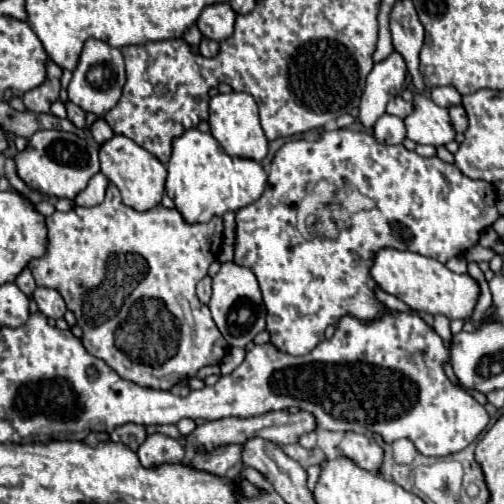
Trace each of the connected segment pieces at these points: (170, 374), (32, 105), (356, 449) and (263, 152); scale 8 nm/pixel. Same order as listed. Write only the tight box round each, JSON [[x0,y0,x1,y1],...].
[[29,184,227,390],[23,62,63,114],[339,432,383,472],[209,92,267,162]]

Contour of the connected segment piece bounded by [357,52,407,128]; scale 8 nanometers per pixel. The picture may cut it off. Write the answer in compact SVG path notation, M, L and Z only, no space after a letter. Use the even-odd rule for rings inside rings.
M393 52L387 60L373 66L367 76L367 86L361 96L357 120L365 128L373 128L379 116L385 114L387 102L399 94L407 76L407 66L401 54Z

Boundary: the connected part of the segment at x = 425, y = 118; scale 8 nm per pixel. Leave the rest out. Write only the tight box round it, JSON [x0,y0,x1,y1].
[403,94,455,146]

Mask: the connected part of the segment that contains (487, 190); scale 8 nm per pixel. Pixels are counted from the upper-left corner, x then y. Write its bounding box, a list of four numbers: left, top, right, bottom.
[235,128,499,356]

